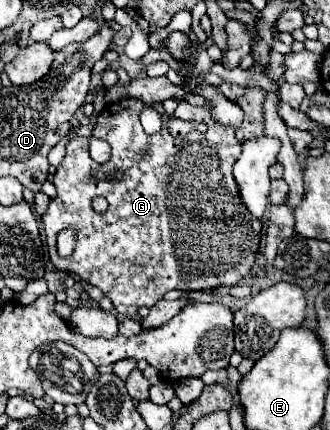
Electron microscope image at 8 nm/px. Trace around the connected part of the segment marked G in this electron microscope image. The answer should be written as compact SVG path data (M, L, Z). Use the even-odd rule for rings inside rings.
M121 99L121 101L115 101L115 103L105 105L105 109L97 115L97 123L95 123L95 127L93 127L93 137L95 137L95 139L103 139L103 141L107 141L107 143L111 145L111 149L113 149L113 151L111 151L111 159L109 159L107 163L99 165L99 163L95 163L95 161L89 157L89 139L87 139L87 137L75 137L75 139L71 139L71 141L67 143L65 159L57 165L57 173L55 173L55 177L53 177L53 185L55 185L57 193L55 193L55 197L51 197L51 203L49 203L47 211L45 211L45 215L41 217L41 219L43 219L43 225L45 225L47 243L49 243L49 255L51 255L53 265L55 265L57 269L61 269L61 271L73 271L73 273L77 273L83 281L87 281L87 283L99 287L99 289L105 293L105 297L111 299L115 311L121 313L121 315L125 315L125 317L129 317L135 309L139 309L139 307L143 307L143 305L145 305L145 307L153 307L153 305L155 305L159 299L163 299L163 295L165 295L167 291L171 291L171 289L179 289L179 291L191 293L191 291L213 289L213 287L219 287L219 285L227 285L227 287L237 285L239 279L243 279L243 277L249 273L251 265L255 263L255 255L257 255L257 251L259 251L259 239L261 239L261 221L257 221L255 217L251 217L249 211L247 211L247 207L241 205L241 197L239 197L239 193L237 193L237 183L235 183L235 179L233 179L233 175L231 175L231 169L233 169L237 157L241 155L241 145L239 145L239 141L235 139L235 131L233 131L231 127L223 127L223 125L215 123L213 117L211 117L211 113L209 113L209 109L205 109L205 107L195 107L195 105L187 103L187 101L181 101L181 103L177 105L177 109L175 109L175 117L187 119L187 121L203 123L207 129L205 129L205 131L193 131L193 133L189 133L185 139L173 139L173 137L169 135L169 131L167 131L167 119L169 119L169 117L167 117L167 113L163 111L163 105L161 105L161 103L155 103L153 107L161 113L163 127L161 127L159 133L155 133L155 135L149 137L149 135L143 131L141 123L139 123L139 113L141 113L141 109L143 109L143 103L141 103L141 101L137 101L137 99ZM117 169L121 169L121 171L125 173L123 179L119 179L119 181L117 181L117 179L105 179L105 181L95 179L95 173L97 173L97 171L103 171L105 175L111 175L111 173L117 171ZM97 195L101 195L101 197L105 197L105 199L109 201L109 209L107 209L105 213L95 213L93 207L91 207L91 201L93 201L93 197L97 197ZM59 229L77 229L77 243L75 243L75 249L73 249L71 257L59 257L59 253L57 253L57 239L55 239L55 237L57 237ZM183 263L187 263L189 269L183 271Z

